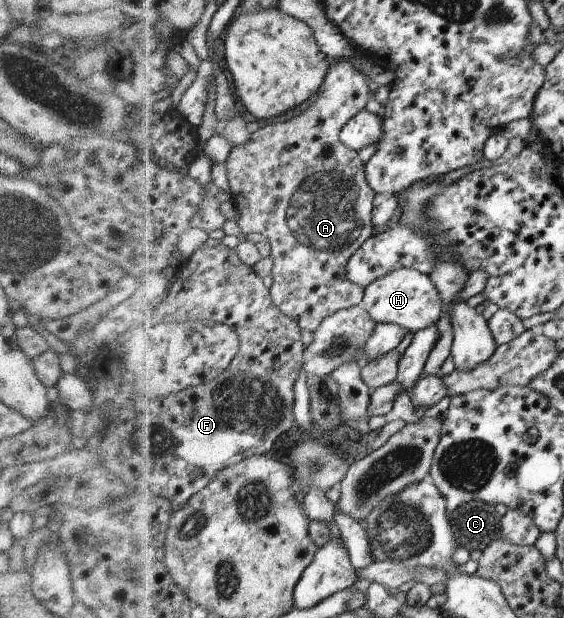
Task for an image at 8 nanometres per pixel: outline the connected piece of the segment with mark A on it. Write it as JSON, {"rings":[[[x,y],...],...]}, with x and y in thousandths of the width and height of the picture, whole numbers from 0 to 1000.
{"rings":[[[605,95],[601,104],[587,110],[573,142],[569,142],[566,159],[548,172],[539,181],[527,189],[505,197],[484,197],[468,207],[461,207],[449,215],[445,227],[438,233],[417,236],[402,259],[408,296],[411,301],[410,317],[426,341],[426,356],[422,362],[434,382],[449,375],[461,375],[479,388],[482,396],[482,417],[486,419],[486,432],[482,447],[486,460],[482,463],[484,482],[488,492],[500,498],[512,511],[518,511],[530,521],[539,536],[562,537],[569,531],[569,524],[576,521],[582,511],[598,508],[603,502],[642,494],[649,479],[649,466],[626,456],[617,445],[617,430],[631,408],[637,408],[654,385],[667,380],[663,361],[665,320],[668,311],[654,294],[651,262],[640,256],[640,249],[626,239],[619,239],[606,227],[605,215],[612,210],[612,204],[651,175],[651,168],[661,157],[661,149],[654,142],[656,126],[642,115],[640,108],[628,99]]]}

